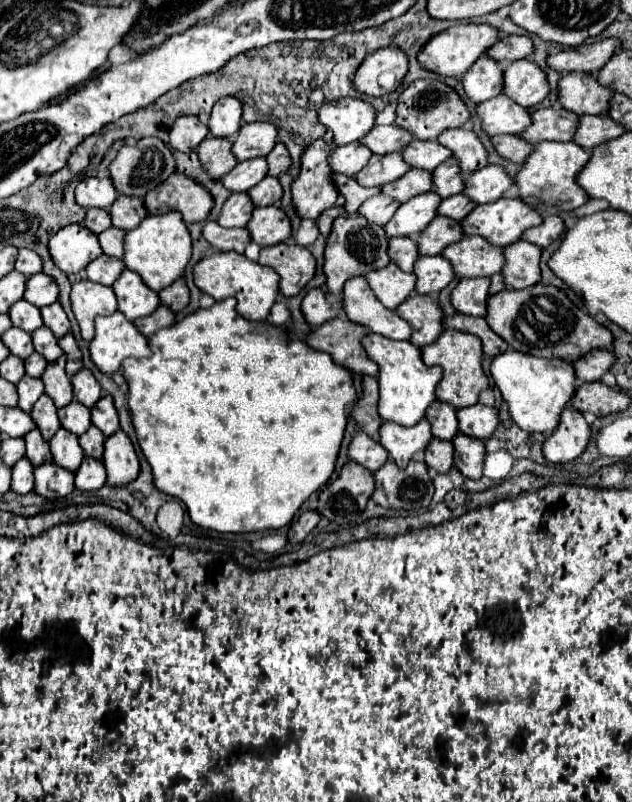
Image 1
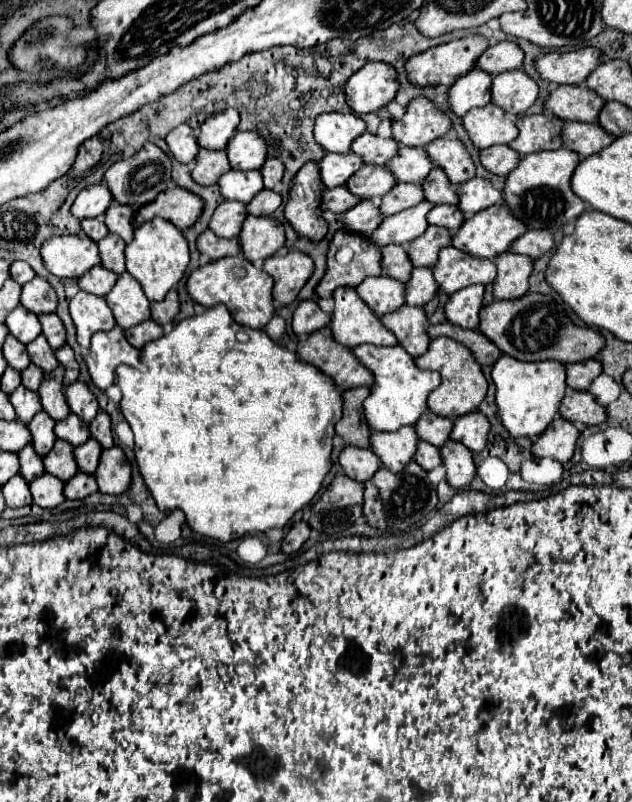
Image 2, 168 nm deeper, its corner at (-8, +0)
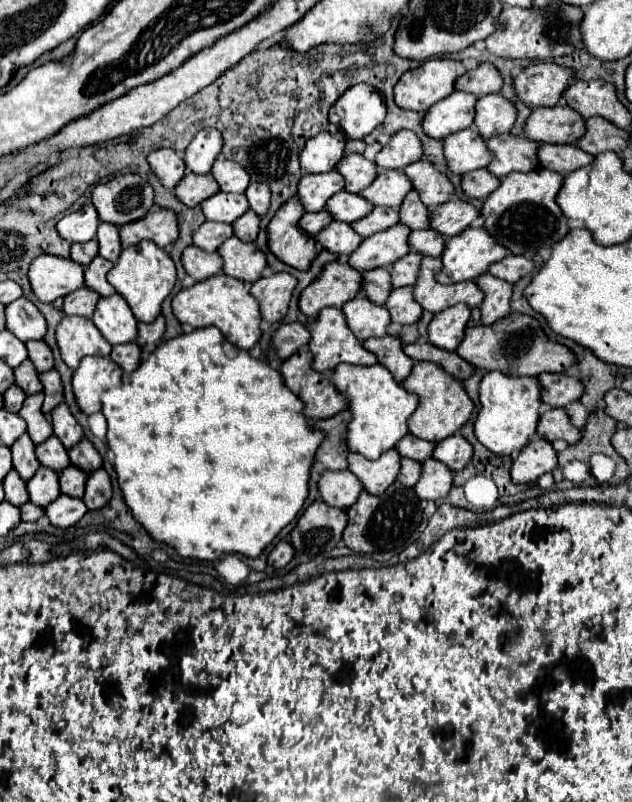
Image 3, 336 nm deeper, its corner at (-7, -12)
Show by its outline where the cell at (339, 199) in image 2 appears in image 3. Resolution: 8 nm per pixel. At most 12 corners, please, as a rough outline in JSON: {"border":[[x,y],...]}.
{"border":[[326,210],[304,214],[300,228],[318,234],[332,222]]}

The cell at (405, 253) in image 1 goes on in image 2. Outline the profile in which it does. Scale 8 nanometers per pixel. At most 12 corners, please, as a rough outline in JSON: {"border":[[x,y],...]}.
{"border":[[399,244],[383,248],[383,266],[395,280],[411,278],[413,262]]}

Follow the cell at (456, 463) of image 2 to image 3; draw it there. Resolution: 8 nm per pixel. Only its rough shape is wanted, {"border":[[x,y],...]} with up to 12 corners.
{"border":[[432,458],[422,462],[418,498],[440,500],[452,490],[452,472]]}

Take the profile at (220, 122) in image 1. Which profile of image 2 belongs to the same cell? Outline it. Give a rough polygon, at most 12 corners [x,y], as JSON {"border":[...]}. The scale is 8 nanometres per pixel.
{"border":[[227,108],[211,114],[197,142],[209,150],[223,150],[239,126],[239,112]]}

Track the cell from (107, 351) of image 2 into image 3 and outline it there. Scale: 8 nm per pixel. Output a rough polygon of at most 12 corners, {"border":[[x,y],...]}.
{"border":[[86,356],[72,374],[84,414],[100,412],[100,394],[122,382],[104,356]]}

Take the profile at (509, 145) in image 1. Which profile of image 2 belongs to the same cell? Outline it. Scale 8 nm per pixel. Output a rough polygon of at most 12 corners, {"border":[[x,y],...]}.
{"border":[[507,144],[481,152],[481,164],[495,174],[507,176],[519,154]]}

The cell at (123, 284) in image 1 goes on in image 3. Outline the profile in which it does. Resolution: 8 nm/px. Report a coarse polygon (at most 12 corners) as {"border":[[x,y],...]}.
{"border":[[120,294],[100,298],[94,326],[112,346],[136,340]]}

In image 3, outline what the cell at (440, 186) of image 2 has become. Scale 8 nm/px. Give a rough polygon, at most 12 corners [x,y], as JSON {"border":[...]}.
{"border":[[418,192],[406,194],[400,224],[410,230],[428,228],[428,208]]}

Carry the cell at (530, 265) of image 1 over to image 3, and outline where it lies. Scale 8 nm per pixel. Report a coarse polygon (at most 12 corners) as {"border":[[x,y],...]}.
{"border":[[490,274],[476,280],[484,292],[482,324],[510,314],[512,284]]}

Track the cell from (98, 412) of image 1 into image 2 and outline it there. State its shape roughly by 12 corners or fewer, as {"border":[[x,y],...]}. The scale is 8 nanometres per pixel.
{"border":[[99,412],[91,422],[91,436],[103,448],[113,446],[111,416]]}

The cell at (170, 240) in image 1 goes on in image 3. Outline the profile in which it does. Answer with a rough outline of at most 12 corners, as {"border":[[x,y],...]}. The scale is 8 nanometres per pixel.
{"border":[[144,240],[108,282],[138,322],[154,322],[176,284],[172,258]]}

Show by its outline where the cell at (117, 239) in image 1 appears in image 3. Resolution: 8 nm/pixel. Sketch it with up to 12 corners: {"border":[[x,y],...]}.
{"border":[[96,256],[84,270],[84,286],[112,296],[106,274],[112,262]]}

